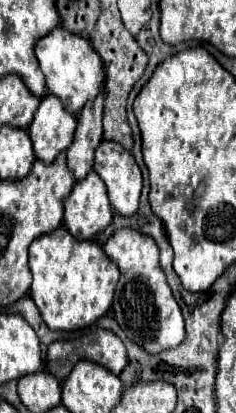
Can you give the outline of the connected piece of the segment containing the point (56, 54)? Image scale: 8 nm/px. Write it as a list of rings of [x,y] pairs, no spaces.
[[[57,26],[37,42],[35,56],[39,60],[41,72],[45,74],[47,90],[63,102],[63,108],[67,112],[79,114],[85,102],[93,100],[93,96],[97,96],[97,92],[105,84],[105,70],[101,64],[101,56],[97,56],[89,40],[81,38],[79,34],[71,34],[63,26]]]

